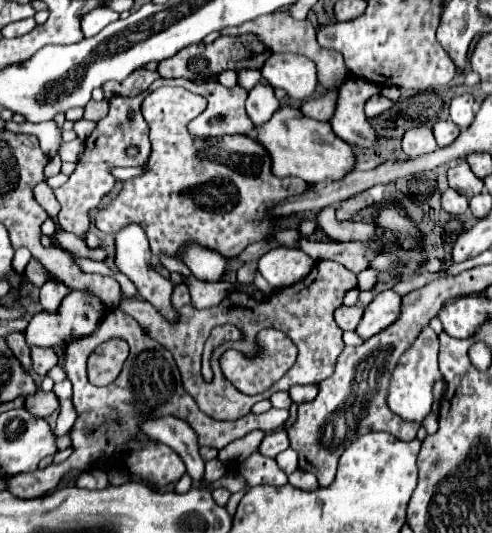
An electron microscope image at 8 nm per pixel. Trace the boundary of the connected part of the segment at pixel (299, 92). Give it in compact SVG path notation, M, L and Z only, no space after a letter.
M274 53L260 71L272 87L282 87L296 101L306 101L318 85L316 63L302 55Z

